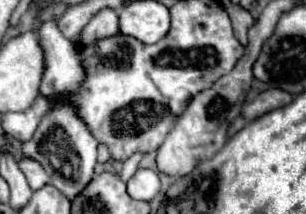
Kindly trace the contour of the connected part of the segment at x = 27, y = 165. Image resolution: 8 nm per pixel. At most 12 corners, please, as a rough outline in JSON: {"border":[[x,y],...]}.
{"border":[[35,160],[19,162],[31,190],[49,184],[47,172]]}

